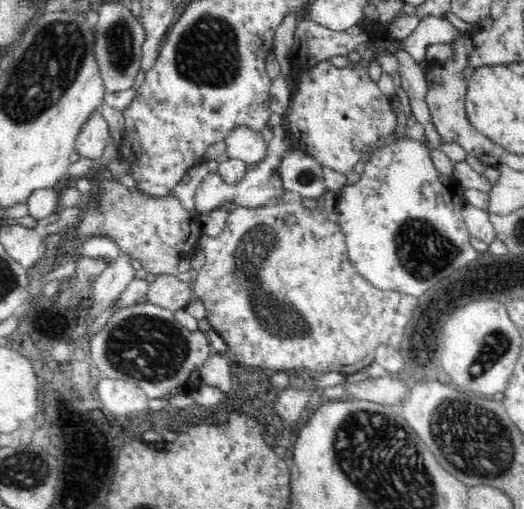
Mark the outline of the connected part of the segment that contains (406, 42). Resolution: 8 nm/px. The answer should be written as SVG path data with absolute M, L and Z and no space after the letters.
M425 16L420 18L418 26L403 41L398 42L400 49L404 49L412 58L420 64L427 61L427 47L443 43L449 45L461 35L446 18Z

